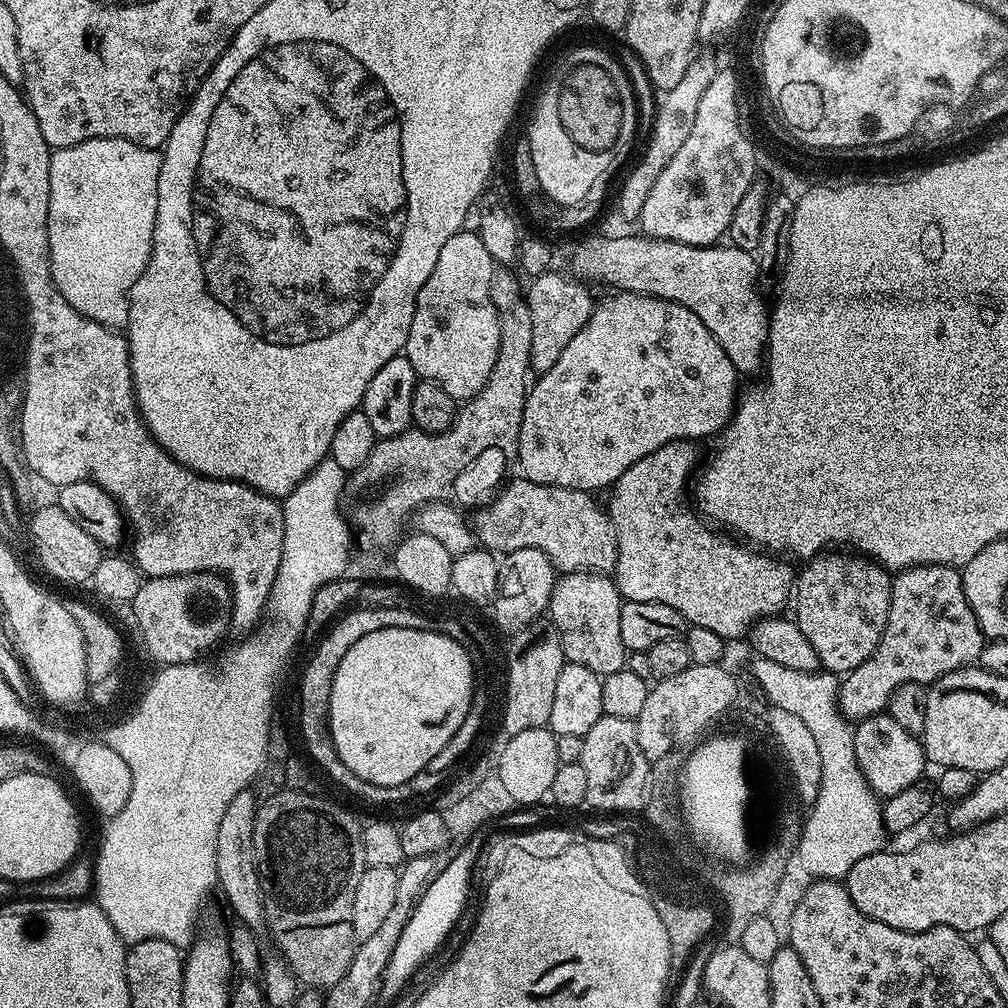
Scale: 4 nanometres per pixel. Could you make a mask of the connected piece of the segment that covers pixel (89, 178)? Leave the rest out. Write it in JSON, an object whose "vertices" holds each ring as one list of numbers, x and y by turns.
{"vertices":[[94,138,82,142,78,146,57,148,52,153,50,162,50,214,48,215,48,237,50,238,50,266,52,267,52,281,58,290,74,306,74,310,81,312,86,318,104,324,107,328,123,329,128,323,128,301,132,295,132,287,136,280,146,270,148,259,152,253,154,242,154,218,158,210,158,174,160,173,161,153,155,148,138,146,122,138]]}

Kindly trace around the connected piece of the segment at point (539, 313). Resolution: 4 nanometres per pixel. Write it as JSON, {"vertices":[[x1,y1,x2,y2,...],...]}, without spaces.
{"vertices":[[549,270,527,285,526,295,530,306,530,323,532,333,534,333,530,346,533,373,539,374,550,370,550,366,554,366,554,362,558,362,558,358,562,355,562,350,566,350,570,338,574,338,574,334,578,334,578,330,582,330,582,326,586,326,592,313,594,299,592,300,591,294,588,293,589,285,569,276,563,276,556,270]]}

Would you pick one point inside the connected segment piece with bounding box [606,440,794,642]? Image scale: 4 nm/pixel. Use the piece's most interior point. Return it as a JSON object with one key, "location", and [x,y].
{"location":[665,553]}

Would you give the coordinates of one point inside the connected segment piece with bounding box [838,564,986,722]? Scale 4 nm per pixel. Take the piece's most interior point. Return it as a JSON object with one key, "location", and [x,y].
{"location":[931,631]}

